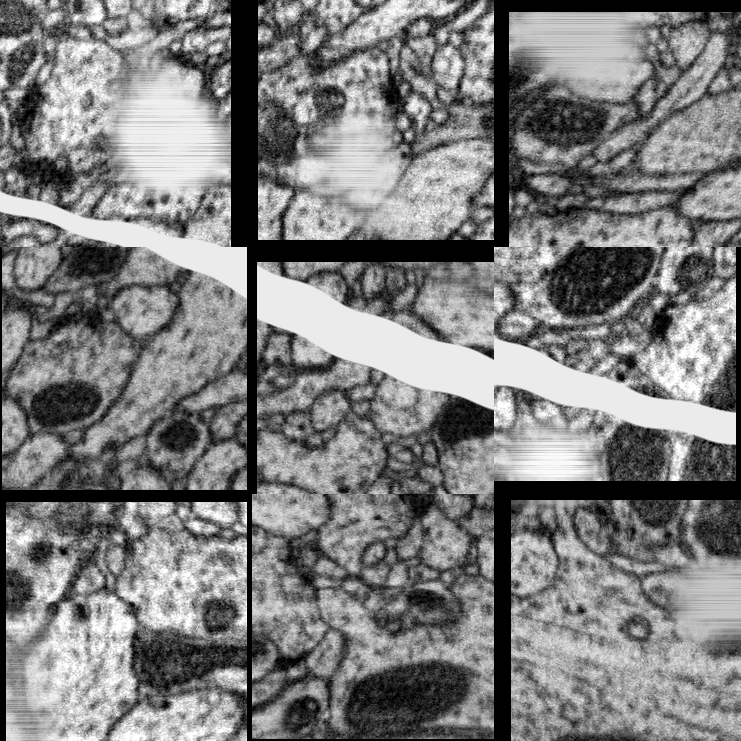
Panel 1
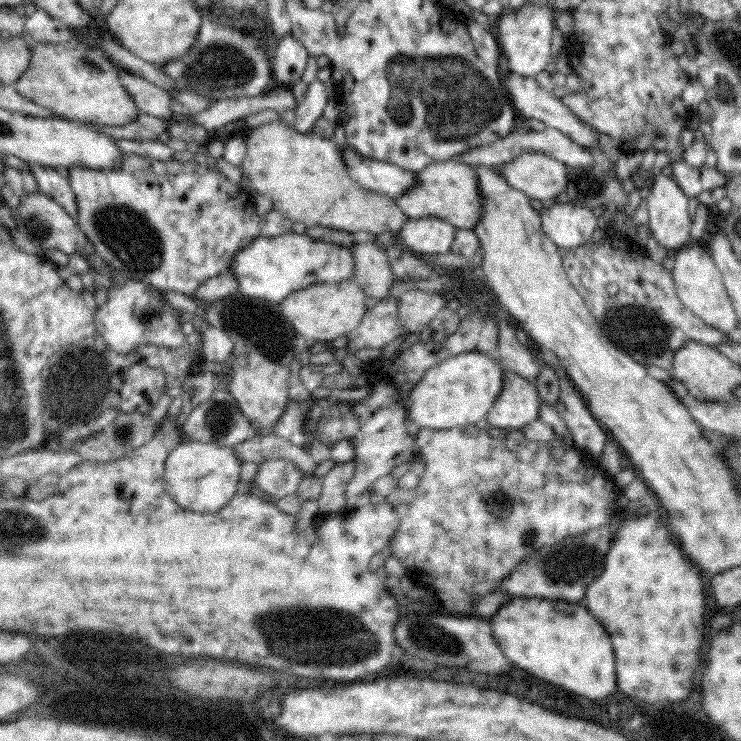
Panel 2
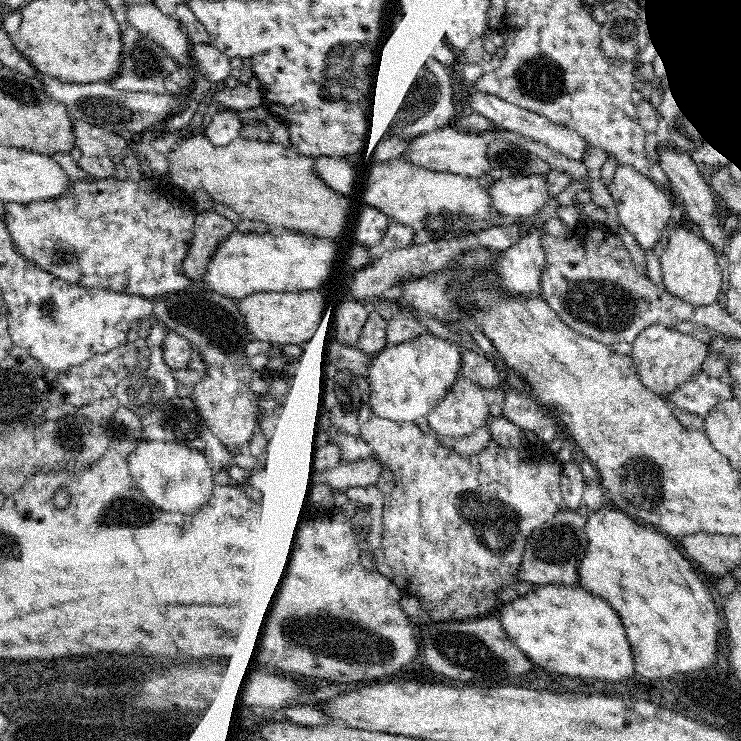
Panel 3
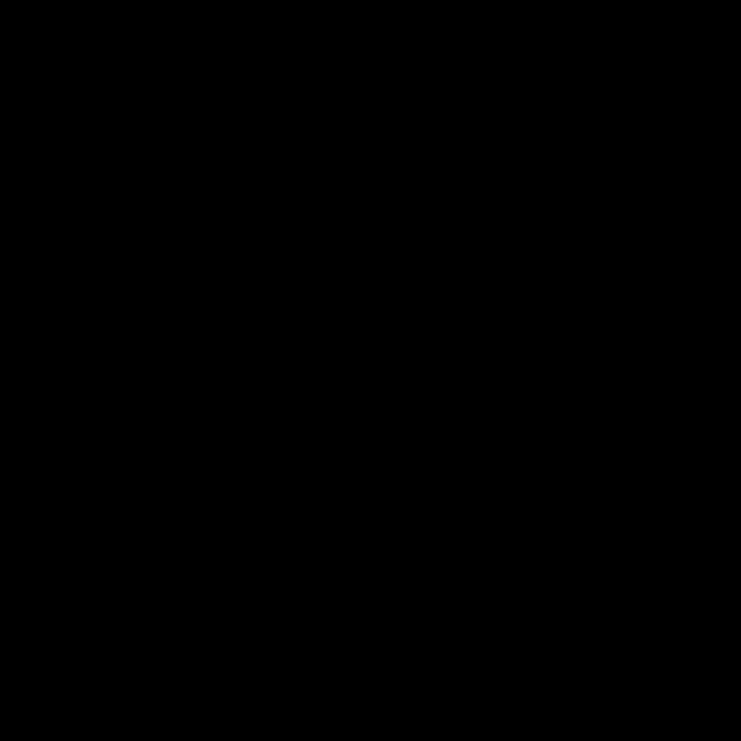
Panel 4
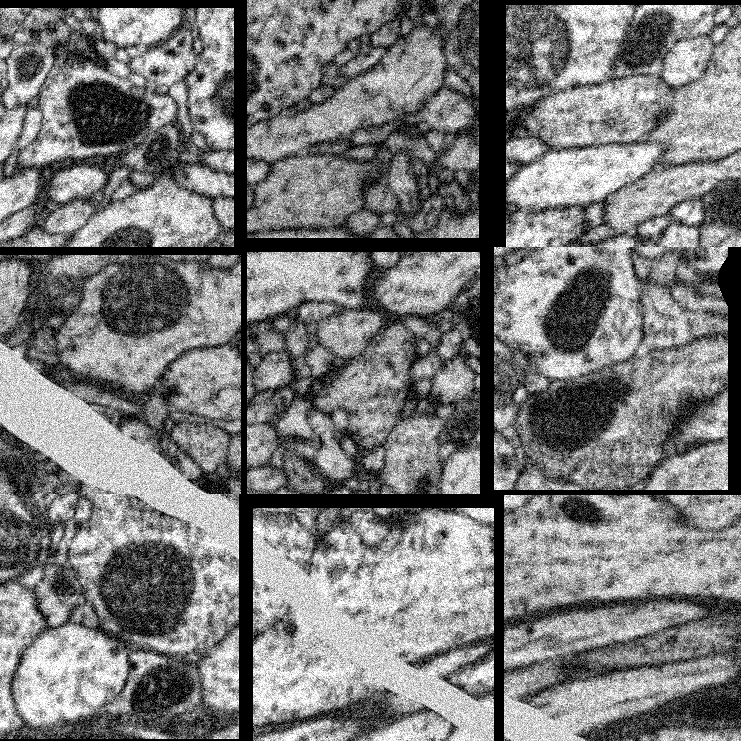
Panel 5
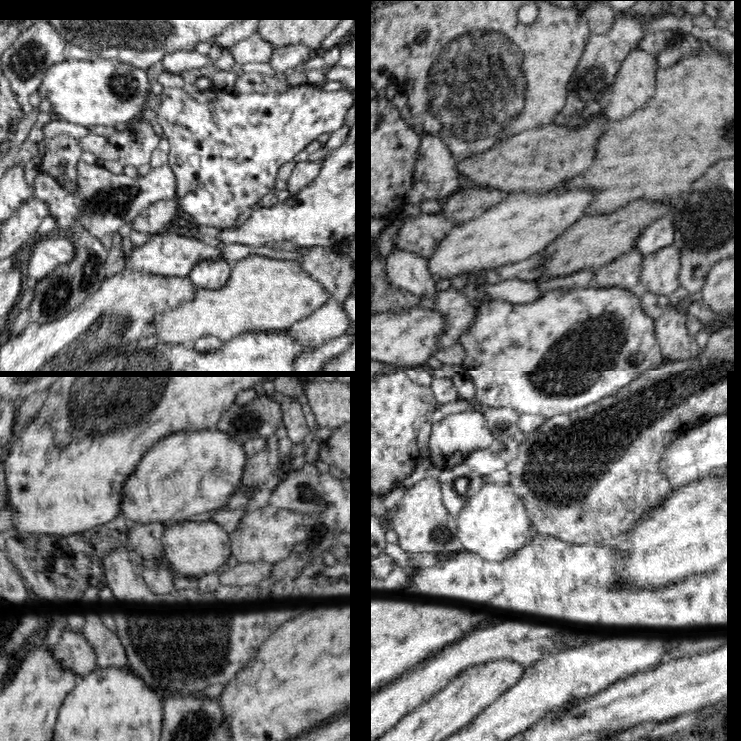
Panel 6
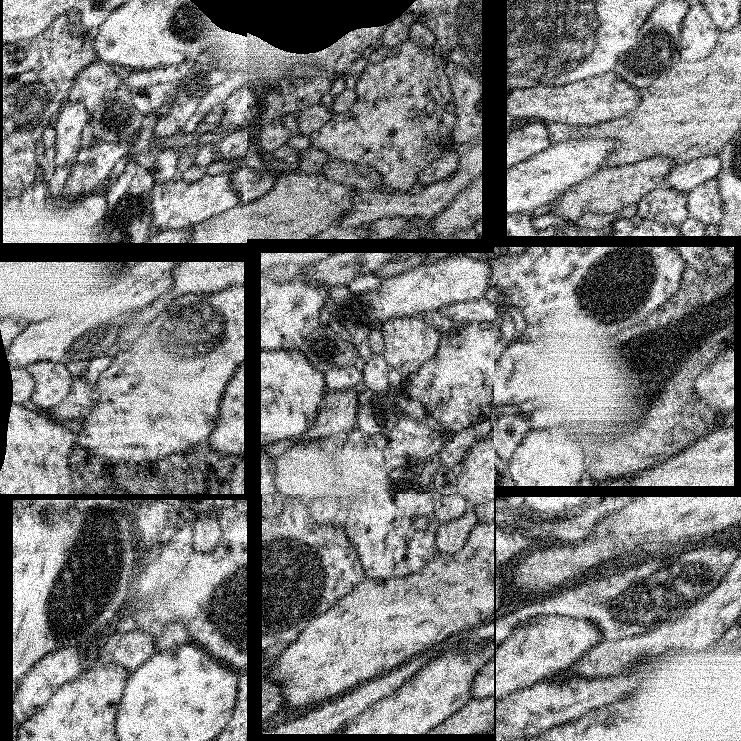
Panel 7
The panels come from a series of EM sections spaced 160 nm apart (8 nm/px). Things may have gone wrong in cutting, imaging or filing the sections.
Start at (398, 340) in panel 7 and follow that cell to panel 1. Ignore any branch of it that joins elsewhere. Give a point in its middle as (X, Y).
(409, 401)

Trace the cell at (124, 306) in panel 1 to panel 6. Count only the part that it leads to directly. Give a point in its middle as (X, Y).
(47, 254)

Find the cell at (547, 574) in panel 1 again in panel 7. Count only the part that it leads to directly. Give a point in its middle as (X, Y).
(547, 466)

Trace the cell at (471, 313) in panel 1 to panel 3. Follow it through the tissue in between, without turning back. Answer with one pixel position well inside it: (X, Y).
(287, 261)

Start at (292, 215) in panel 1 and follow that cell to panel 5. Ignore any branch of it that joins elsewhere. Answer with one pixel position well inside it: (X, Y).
(167, 223)

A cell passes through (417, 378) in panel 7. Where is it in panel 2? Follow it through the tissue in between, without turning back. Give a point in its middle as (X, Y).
(336, 424)

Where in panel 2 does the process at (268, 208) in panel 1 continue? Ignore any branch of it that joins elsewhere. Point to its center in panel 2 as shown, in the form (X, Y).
(525, 269)

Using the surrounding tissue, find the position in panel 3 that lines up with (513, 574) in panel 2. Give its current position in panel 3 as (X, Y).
(487, 570)

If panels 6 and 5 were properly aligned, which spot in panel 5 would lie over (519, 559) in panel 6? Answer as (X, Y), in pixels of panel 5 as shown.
(520, 518)

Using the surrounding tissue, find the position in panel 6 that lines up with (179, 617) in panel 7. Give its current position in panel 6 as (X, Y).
(91, 645)

